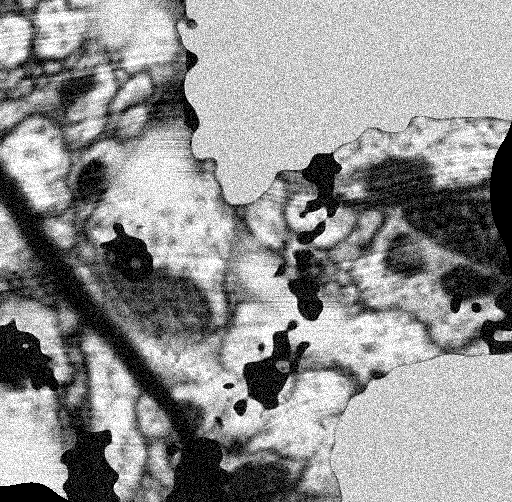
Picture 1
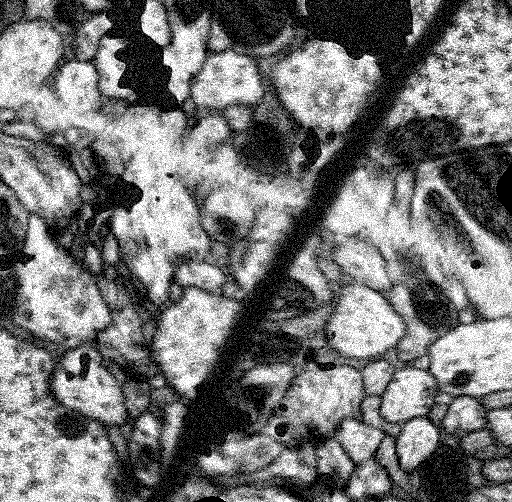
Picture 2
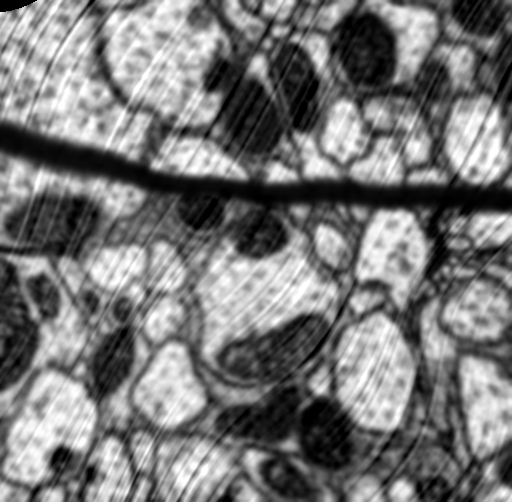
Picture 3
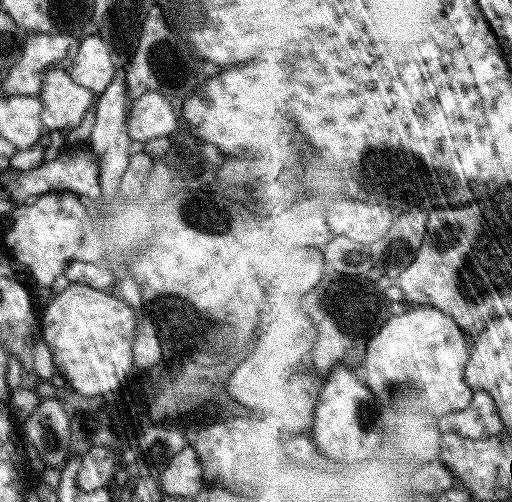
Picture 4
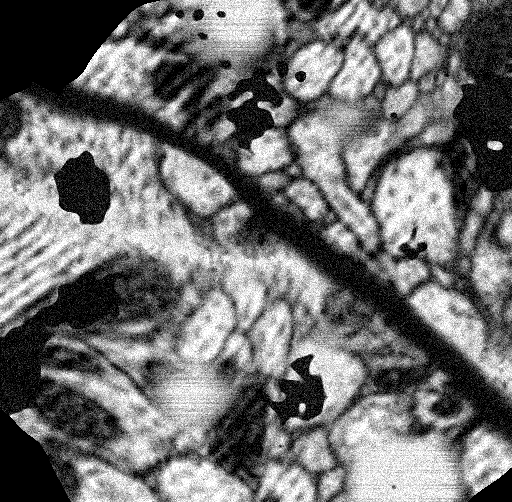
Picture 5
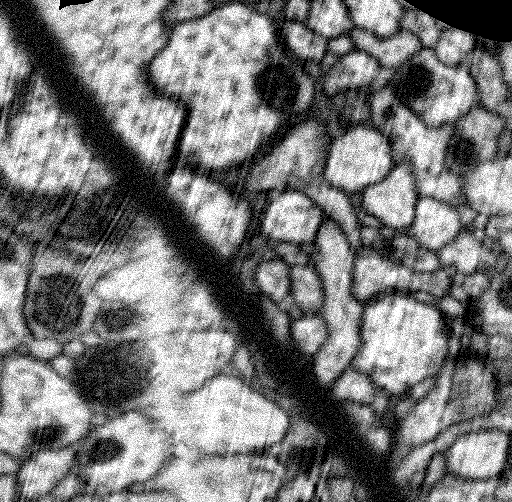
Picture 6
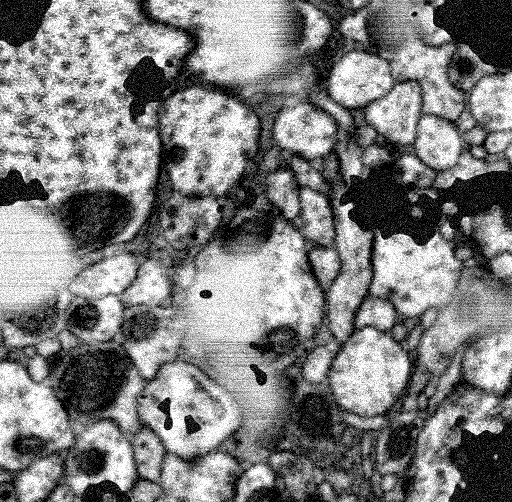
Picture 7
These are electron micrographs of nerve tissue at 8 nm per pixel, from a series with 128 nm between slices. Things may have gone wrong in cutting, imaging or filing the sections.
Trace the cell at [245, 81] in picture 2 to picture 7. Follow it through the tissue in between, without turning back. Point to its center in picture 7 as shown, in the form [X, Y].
[302, 129]

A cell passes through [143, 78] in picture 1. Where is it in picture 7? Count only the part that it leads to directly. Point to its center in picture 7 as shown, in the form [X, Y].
[316, 222]

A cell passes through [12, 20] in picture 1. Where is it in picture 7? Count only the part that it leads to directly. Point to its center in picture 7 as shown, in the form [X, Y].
[437, 144]

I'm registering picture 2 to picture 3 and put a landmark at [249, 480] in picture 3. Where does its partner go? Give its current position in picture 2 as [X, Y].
[265, 418]

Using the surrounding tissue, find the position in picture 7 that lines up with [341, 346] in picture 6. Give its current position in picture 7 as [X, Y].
[350, 272]

